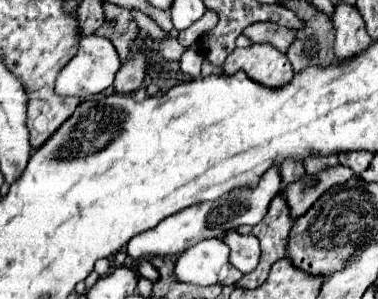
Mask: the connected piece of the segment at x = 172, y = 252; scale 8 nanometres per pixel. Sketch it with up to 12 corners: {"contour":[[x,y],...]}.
{"contour":[[278,166],[168,216],[128,242],[128,256],[180,256],[200,238],[258,224],[280,192]]}

